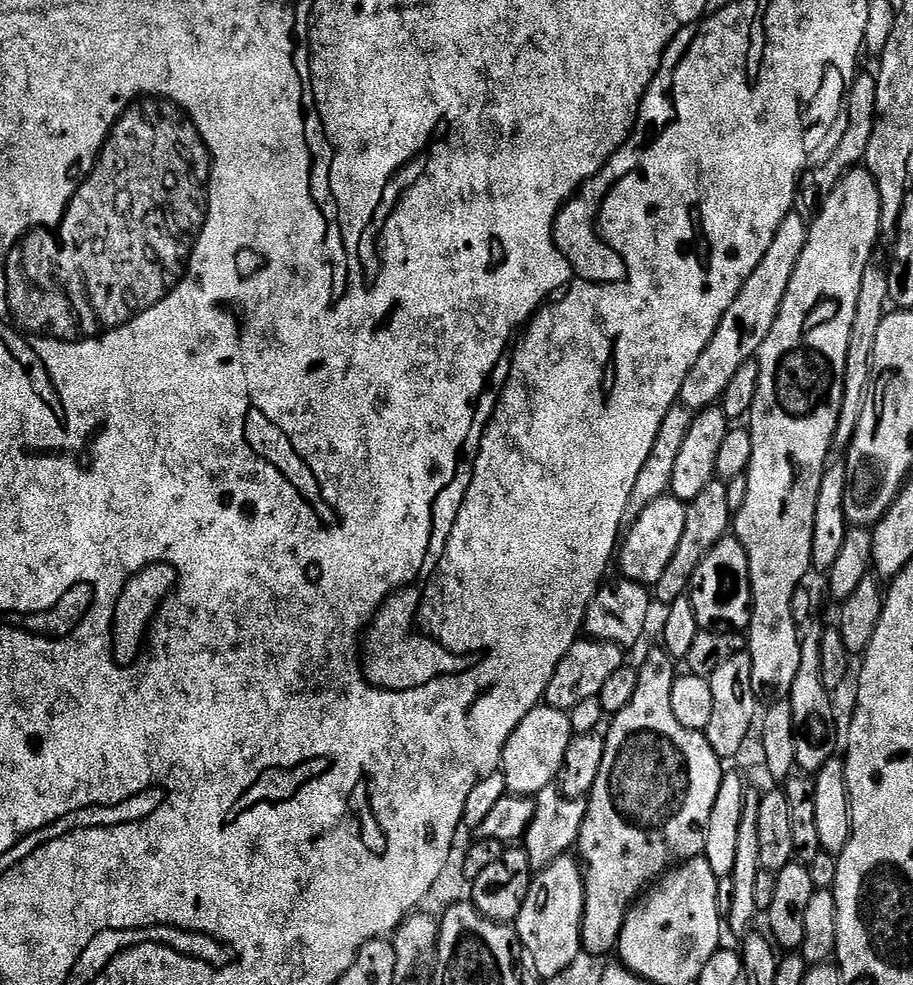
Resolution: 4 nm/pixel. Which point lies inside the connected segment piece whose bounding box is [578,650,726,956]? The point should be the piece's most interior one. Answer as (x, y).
(648, 812)

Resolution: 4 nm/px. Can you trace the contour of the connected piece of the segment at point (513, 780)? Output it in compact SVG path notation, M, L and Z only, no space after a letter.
M547 706L530 709L526 718L518 722L514 734L510 734L504 747L502 771L509 793L534 798L543 788L553 787L555 778L560 773L562 758L566 758L566 746L570 746L573 735L569 713Z

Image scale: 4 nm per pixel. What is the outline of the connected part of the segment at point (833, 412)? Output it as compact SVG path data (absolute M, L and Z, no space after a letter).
M857 166L841 175L834 187L827 193L824 205L816 216L816 221L811 221L808 229L808 241L806 250L802 250L802 258L798 258L798 266L794 270L794 278L790 278L790 286L786 290L786 298L782 298L782 306L776 315L774 326L770 334L766 334L766 342L762 342L758 353L760 373L758 374L758 390L754 394L752 410L746 417L746 427L752 434L754 442L754 454L750 458L750 466L747 470L748 489L746 490L746 502L742 502L742 510L734 516L734 536L748 555L748 569L750 570L750 582L752 583L752 617L746 629L746 651L752 657L752 685L757 701L761 705L779 704L787 701L790 690L794 686L794 677L798 675L798 662L800 661L800 645L802 643L801 629L792 617L792 599L797 588L805 583L804 575L809 575L812 567L812 539L814 538L814 506L818 506L818 486L822 486L825 468L829 467L828 451L834 438L834 430L838 430L838 414L842 414L842 402L844 401L844 379L846 378L846 354L850 334L854 326L854 310L858 306L858 290L862 286L862 274L873 263L872 251L878 247L880 237L879 228L879 194L878 186L864 166Z

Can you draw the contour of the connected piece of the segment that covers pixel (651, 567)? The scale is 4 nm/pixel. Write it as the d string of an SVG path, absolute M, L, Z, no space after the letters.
M669 494L650 502L650 506L646 506L646 510L642 510L640 517L631 521L630 527L623 533L622 543L618 548L619 575L636 584L655 586L658 578L662 578L666 566L670 566L670 558L674 558L674 550L678 550L678 542L682 542L684 527L686 527L685 501Z

